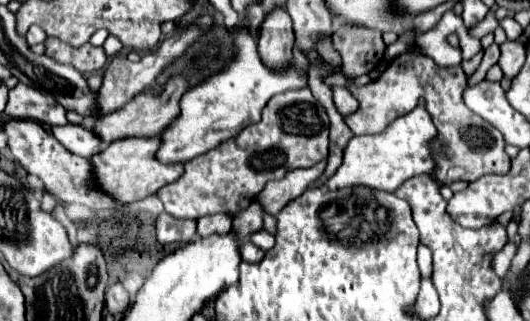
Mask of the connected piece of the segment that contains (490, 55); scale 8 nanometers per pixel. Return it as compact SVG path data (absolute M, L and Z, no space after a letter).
M493 43L489 49L485 49L485 57L483 57L479 69L469 77L469 81L479 81L479 79L489 71L489 67L491 67L493 63L497 63L497 61L499 61L499 45Z

